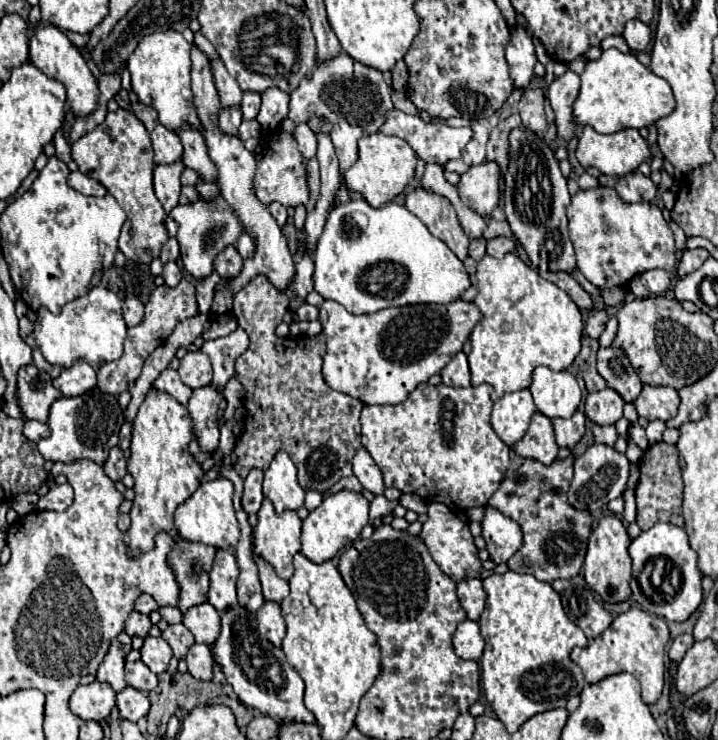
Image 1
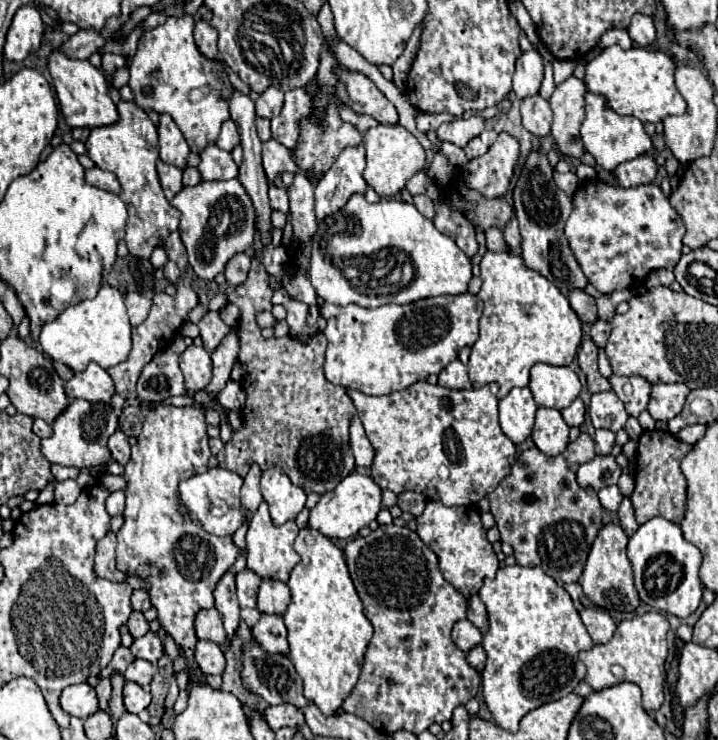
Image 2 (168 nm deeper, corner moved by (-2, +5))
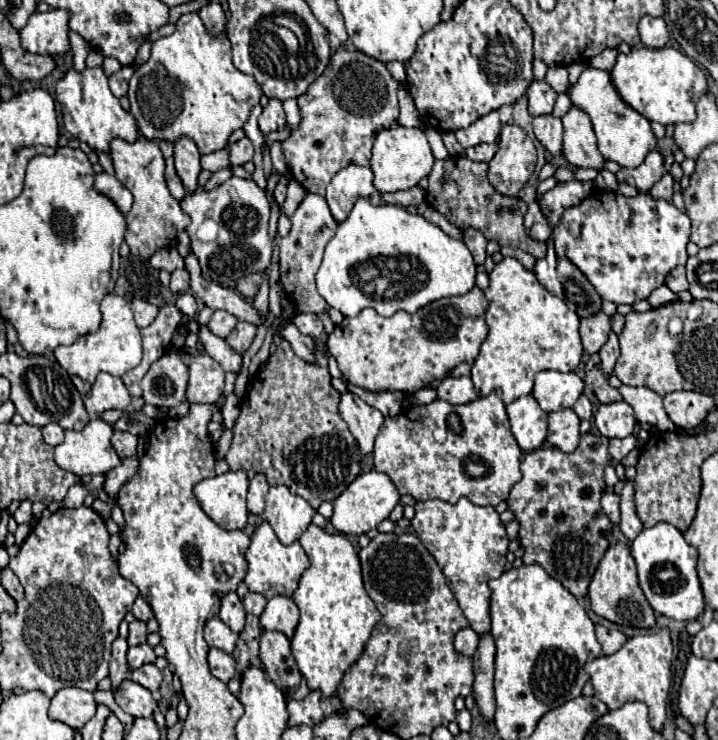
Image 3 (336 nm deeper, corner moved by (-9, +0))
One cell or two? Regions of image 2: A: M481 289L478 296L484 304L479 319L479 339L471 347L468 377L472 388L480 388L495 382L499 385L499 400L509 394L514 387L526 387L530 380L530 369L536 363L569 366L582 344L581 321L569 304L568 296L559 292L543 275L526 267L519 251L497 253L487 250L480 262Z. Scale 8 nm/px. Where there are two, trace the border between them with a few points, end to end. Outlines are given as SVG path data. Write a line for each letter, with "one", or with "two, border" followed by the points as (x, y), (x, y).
A: one

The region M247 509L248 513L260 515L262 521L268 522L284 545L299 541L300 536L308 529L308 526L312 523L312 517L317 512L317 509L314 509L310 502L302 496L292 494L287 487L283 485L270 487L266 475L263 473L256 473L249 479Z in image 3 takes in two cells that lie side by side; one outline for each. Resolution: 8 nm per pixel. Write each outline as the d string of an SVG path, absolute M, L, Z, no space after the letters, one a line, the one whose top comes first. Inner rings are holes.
M256 473L249 479L249 488L247 493L248 513L262 515L265 509L265 497L271 487L267 482L266 475Z
M283 485L271 486L265 497L265 509L261 520L268 522L280 542L290 545L299 541L302 533L312 523L317 509L302 496L292 494Z

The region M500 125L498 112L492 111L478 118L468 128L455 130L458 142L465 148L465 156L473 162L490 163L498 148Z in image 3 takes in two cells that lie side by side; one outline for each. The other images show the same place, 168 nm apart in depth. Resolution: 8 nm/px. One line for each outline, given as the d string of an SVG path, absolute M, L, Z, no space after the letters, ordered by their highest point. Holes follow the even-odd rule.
M492 111L485 114L482 118L478 118L476 122L470 124L468 128L455 130L455 135L463 148L468 149L478 144L497 143L500 132L501 122L498 112Z
M483 143L478 146L465 149L465 156L473 162L487 162L490 163L494 154L496 154L498 145L497 143Z

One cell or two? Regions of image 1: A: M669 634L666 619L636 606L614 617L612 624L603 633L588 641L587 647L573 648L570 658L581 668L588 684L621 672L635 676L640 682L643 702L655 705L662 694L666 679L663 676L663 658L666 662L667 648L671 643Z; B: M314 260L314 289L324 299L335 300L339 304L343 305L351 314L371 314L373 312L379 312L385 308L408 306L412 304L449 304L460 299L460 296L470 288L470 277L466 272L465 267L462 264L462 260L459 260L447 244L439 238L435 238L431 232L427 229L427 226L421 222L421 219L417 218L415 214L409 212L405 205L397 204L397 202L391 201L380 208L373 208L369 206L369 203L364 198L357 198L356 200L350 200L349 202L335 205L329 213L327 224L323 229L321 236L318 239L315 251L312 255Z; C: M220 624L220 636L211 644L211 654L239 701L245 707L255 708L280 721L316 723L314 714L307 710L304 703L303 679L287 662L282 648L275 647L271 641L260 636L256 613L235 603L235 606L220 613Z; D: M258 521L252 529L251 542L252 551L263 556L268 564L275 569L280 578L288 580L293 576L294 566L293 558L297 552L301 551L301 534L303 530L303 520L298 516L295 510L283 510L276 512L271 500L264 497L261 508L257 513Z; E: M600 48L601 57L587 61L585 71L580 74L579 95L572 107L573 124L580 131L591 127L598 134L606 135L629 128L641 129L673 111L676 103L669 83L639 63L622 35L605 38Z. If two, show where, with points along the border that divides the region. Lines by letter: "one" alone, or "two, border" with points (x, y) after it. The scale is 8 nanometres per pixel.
A: one
B: one
C: one
D: one
E: two, border (602, 51), (614, 47), (624, 52), (630, 52)

